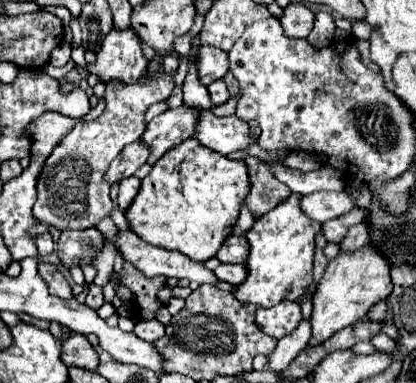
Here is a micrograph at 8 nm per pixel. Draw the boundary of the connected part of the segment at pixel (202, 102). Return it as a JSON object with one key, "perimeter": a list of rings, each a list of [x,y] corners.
{"perimeter":[[[199,34],[193,36],[193,42],[191,42],[191,52],[187,54],[187,60],[189,60],[189,72],[187,72],[187,78],[183,82],[183,102],[187,106],[193,106],[193,108],[201,108],[201,110],[209,110],[211,108],[211,100],[209,100],[209,90],[201,84],[201,80],[197,78],[197,66],[193,66],[193,54],[197,54],[197,46],[201,46],[197,42]]]}

